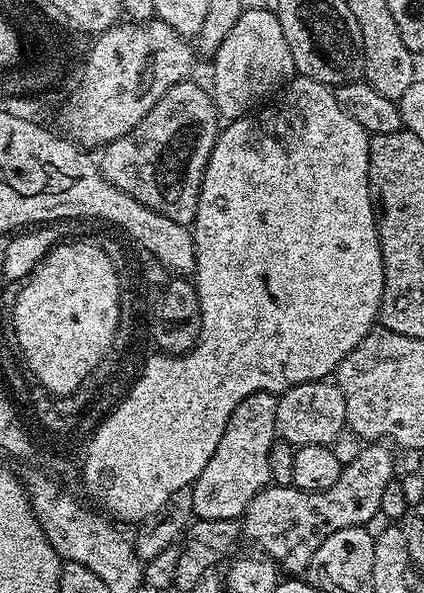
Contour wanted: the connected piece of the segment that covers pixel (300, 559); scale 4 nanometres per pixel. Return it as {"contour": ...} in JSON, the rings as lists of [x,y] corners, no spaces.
{"contour":[[[382,443],[359,448],[358,457],[342,466],[340,479],[332,483],[328,491],[309,493],[295,489],[290,483],[267,485],[254,496],[252,503],[248,503],[241,518],[243,538],[250,540],[259,554],[269,557],[283,574],[305,574],[308,563],[312,563],[312,555],[316,555],[328,535],[344,527],[364,526],[372,515],[380,512],[384,487],[396,477],[394,457],[389,451]]]}

